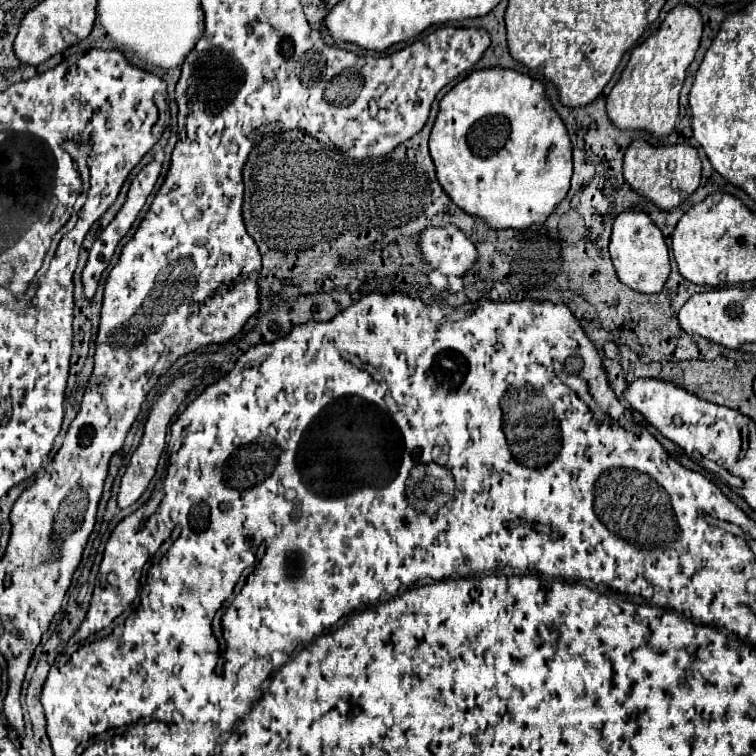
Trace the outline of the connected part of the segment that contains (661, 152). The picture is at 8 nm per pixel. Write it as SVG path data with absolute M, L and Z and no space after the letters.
M634 140L624 156L624 180L634 192L640 192L646 200L652 200L660 210L670 212L686 202L700 184L702 162L696 148L688 144L674 146L650 146L644 140Z

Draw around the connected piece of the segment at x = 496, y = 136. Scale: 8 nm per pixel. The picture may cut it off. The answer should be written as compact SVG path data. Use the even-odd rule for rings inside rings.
M486 68L486 70L476 70L462 82L458 82L442 100L440 100L440 110L434 122L434 128L430 132L430 156L436 166L436 176L440 180L440 186L448 196L452 196L452 202L456 202L466 214L472 214L476 218L482 218L492 230L526 230L534 224L544 224L546 218L558 208L558 204L566 198L570 190L570 176L572 176L572 144L568 140L568 132L564 128L564 122L552 108L552 104L544 96L544 86L530 78L528 74L516 72L516 70L504 70L504 68Z

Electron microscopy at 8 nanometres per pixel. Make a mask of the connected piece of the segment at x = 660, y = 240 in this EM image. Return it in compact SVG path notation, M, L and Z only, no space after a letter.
M622 212L612 226L610 238L610 256L616 268L616 274L622 284L640 292L640 294L658 294L662 292L668 274L670 274L670 258L668 246L662 232L654 226L650 216L644 212Z

